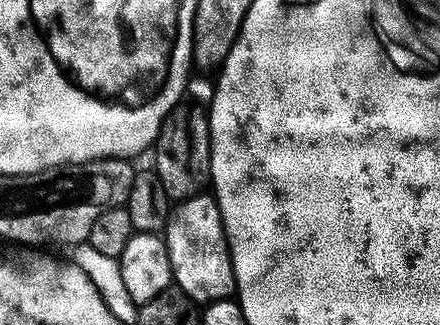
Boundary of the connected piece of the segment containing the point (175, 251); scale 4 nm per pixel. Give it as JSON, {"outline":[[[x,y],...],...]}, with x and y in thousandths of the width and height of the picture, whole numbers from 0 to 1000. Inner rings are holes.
{"outline":[[[459,597],[409,618],[386,649],[370,723],[380,782],[389,794],[393,874],[425,905],[441,935],[473,942],[493,923],[523,920],[536,902],[539,871],[520,748],[507,708],[498,634],[482,600]]]}

